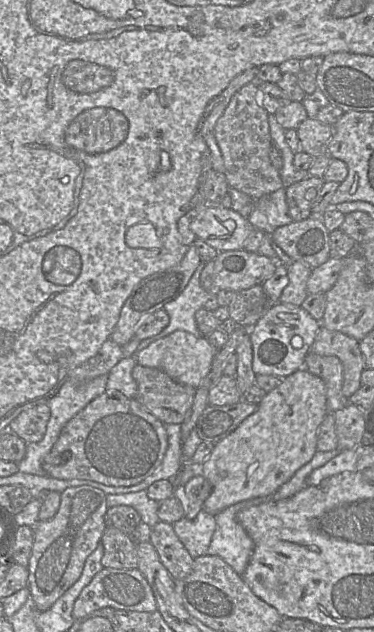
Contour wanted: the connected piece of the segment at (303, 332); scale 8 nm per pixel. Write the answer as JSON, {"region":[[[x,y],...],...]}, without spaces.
{"region":[[[271,303],[262,317],[249,330],[252,343],[252,368],[256,375],[286,377],[304,368],[305,357],[312,346],[321,321],[314,319],[301,306]]]}

